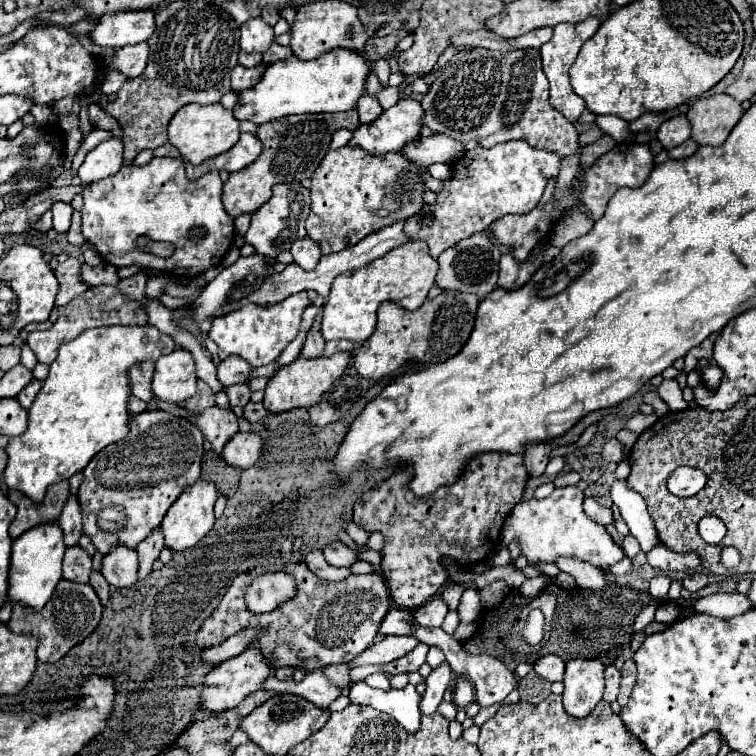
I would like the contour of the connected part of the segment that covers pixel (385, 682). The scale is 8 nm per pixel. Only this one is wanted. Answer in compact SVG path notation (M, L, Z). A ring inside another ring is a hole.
M379 669L379 671L375 671L373 675L369 675L367 679L365 679L365 683L369 685L369 687L377 687L377 689L391 689L391 673L389 671L383 671L383 669Z

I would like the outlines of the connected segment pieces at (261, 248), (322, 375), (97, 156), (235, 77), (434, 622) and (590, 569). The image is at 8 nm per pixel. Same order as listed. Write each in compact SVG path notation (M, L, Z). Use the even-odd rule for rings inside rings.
M279 183L273 187L273 197L261 205L251 219L251 227L245 233L245 243L253 245L259 255L265 255L267 259L275 259L281 251L289 251L293 241L307 237L305 219L309 215L309 189L305 189L301 183Z
M335 353L331 357L313 357L313 359L297 357L293 363L277 369L265 387L265 397L263 397L265 409L271 413L283 413L295 407L307 409L315 405L321 399L321 395L333 385L333 381L341 377L351 357L353 357L351 353Z
M111 137L87 153L77 175L83 183L91 183L115 175L121 167L123 167L123 141L121 137Z
M237 65L237 67L231 71L231 89L233 89L235 93L239 93L239 91L243 91L243 89L251 89L253 85L257 85L257 81L261 79L261 75L263 75L263 65L251 67L251 69Z
M435 595L431 601L415 609L415 621L425 627L441 627L447 611L449 611L447 603L441 599L441 595Z
M561 557L557 561L557 567L565 573L571 573L577 581L577 587L581 587L581 589L589 589L589 591L603 591L605 589L605 575L603 575L603 571L599 571L593 565L587 565L577 559Z

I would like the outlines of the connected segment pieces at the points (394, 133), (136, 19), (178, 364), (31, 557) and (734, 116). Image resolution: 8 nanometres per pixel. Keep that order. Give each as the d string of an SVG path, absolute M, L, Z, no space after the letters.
M403 99L397 105L385 109L371 125L359 125L359 129L353 131L349 145L359 145L371 155L401 151L403 145L409 145L421 137L423 117L425 113L419 101Z
M123 11L103 15L91 33L91 39L103 47L125 47L147 41L155 33L155 11Z
M175 349L155 363L153 393L165 403L183 403L197 391L195 361L185 349Z
M53 521L51 525L37 525L35 529L23 533L23 537L17 537L13 541L13 551L11 551L9 599L41 609L53 595L57 583L61 581L65 549L67 547L63 545L63 529L61 525L57 525L57 521Z
M727 93L697 99L687 113L687 119L693 127L691 139L699 145L719 147L725 143L731 129L739 123L741 115L741 103Z

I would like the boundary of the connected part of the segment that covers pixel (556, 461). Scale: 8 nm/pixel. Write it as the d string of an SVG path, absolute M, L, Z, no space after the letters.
M553 457L553 459L549 459L549 463L547 463L545 475L555 477L555 475L559 475L559 473L563 471L565 465L567 465L567 459L565 459L565 457Z

